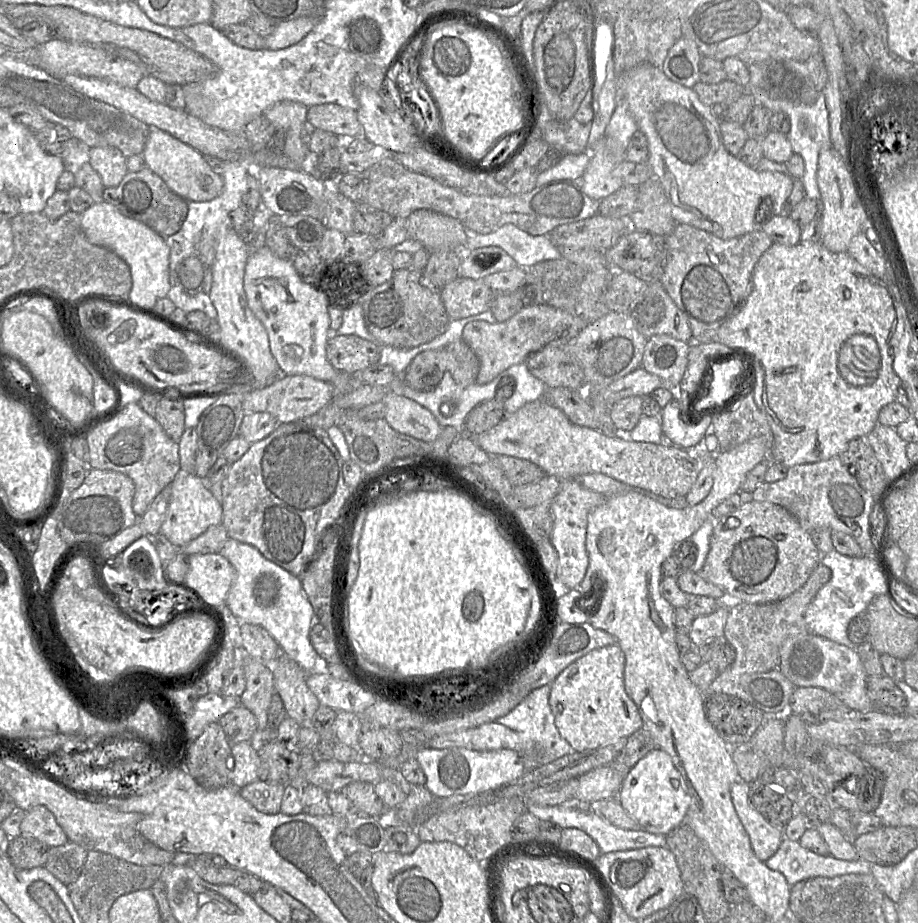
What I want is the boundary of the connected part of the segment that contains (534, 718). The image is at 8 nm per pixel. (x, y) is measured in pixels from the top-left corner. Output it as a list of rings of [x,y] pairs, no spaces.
[[[551,684],[534,689],[508,714],[495,721],[511,730],[527,735],[534,741],[531,754],[522,756],[525,772],[549,764],[574,752],[570,744],[562,738],[555,725],[555,717],[549,703],[550,691]]]

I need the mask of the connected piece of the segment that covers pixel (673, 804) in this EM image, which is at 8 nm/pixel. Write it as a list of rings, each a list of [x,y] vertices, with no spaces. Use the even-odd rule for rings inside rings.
[[[656,747],[630,769],[622,782],[617,800],[642,830],[658,835],[666,835],[683,824],[691,803],[686,783],[671,756]]]

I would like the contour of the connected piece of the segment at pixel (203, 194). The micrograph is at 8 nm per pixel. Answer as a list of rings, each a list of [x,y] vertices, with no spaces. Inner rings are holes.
[[[151,127],[142,156],[146,167],[161,177],[174,193],[186,201],[210,201],[223,191],[222,175],[206,163],[203,154],[157,127]]]

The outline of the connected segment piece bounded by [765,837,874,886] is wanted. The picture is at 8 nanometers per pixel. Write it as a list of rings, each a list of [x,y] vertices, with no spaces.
[[[784,837],[777,852],[766,860],[765,864],[771,870],[782,873],[788,884],[793,886],[797,882],[818,876],[835,877],[844,874],[868,874],[871,873],[871,866],[874,863],[869,863],[861,858],[854,861],[846,861],[834,858],[830,855],[818,855],[802,847],[799,841],[791,841]]]

